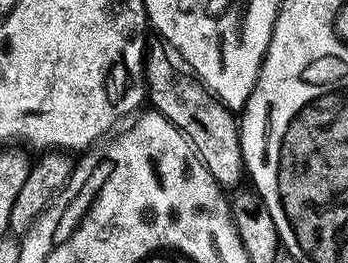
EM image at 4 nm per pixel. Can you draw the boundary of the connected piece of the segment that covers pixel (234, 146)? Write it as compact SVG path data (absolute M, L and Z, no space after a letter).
M166 48L153 49L145 57L145 80L149 101L155 104L152 105L154 112L160 113L165 120L173 123L173 127L183 132L183 138L191 146L198 164L209 171L209 175L220 187L241 184L245 181L245 170L236 114L220 103L207 90L207 86L200 85L198 80L182 81L175 77L176 62L167 58Z

